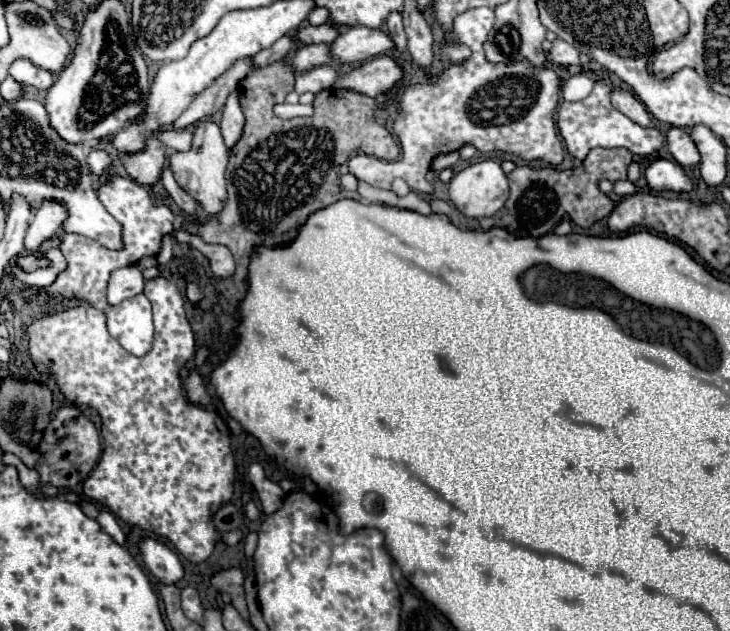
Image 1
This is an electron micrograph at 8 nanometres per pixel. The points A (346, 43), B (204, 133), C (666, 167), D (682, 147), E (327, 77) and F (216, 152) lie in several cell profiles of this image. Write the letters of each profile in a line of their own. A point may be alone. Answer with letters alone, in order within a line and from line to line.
A
B F
C
D
E

